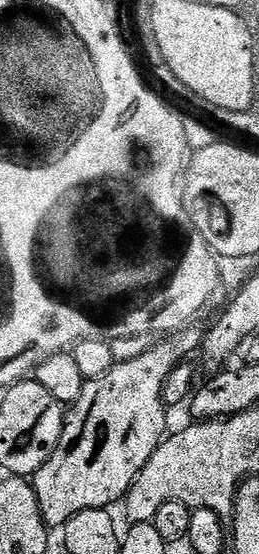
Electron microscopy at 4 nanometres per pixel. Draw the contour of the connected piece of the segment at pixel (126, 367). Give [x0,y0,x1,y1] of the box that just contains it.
[31,327,203,526]

